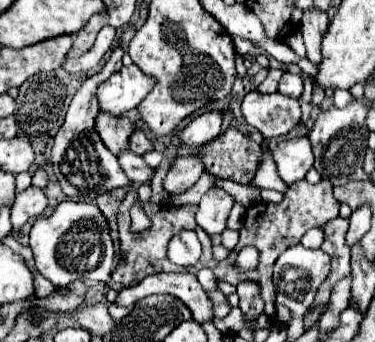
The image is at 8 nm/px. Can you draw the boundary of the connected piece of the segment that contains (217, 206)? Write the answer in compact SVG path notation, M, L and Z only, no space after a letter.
M221 187L209 189L201 197L201 203L199 203L199 209L195 215L197 225L201 229L205 229L205 233L209 233L209 235L221 233L227 225L229 211L233 209L233 205L235 205L235 201L227 191L223 191Z

